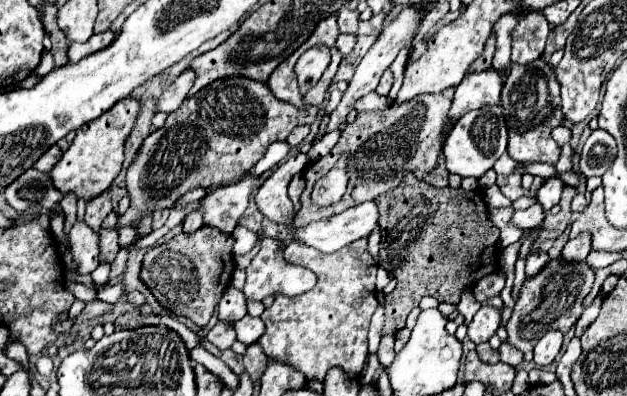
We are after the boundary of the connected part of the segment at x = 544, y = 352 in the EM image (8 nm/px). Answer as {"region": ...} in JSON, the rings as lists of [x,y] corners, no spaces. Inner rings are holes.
{"region":[[[560,330],[546,332],[534,346],[534,362],[538,366],[548,366],[560,352],[560,346],[562,346],[562,332]]]}

